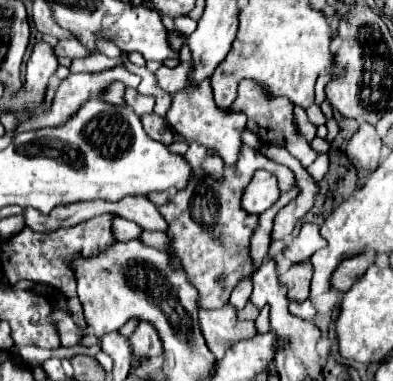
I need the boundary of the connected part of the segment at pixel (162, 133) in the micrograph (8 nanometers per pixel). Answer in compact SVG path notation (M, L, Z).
M145 114L145 116L141 116L141 124L145 126L145 132L147 132L153 140L157 140L157 142L161 142L161 144L165 144L165 146L169 146L169 144L173 142L173 134L169 132L165 120L159 118L157 114Z

